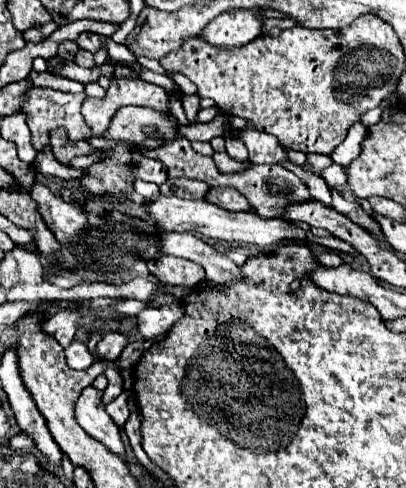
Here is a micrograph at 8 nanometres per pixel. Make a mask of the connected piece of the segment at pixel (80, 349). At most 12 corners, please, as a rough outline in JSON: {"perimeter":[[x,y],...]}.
{"perimeter":[[74,341],[66,349],[68,365],[76,371],[94,361],[88,347]]}

